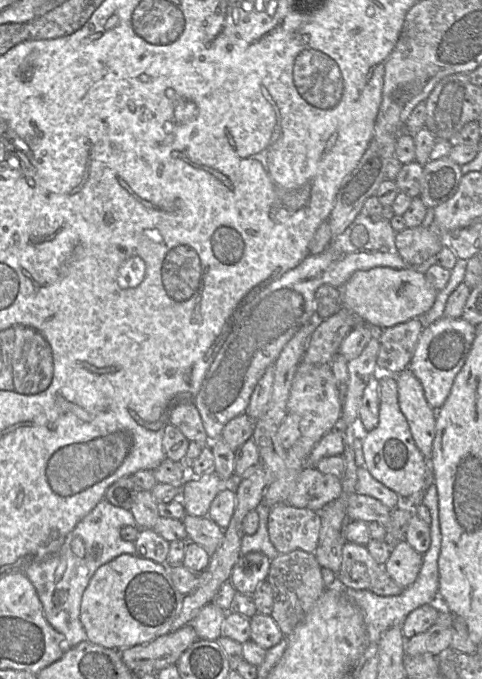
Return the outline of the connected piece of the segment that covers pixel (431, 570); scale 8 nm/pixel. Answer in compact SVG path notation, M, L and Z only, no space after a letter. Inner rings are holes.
M433 483L425 490L421 504L428 509L431 517L431 523L429 524L430 546L422 555L422 566L414 583L404 589L399 595L395 596L379 596L369 590L344 589L346 597L362 614L367 633L367 640L371 643L378 643L382 634L389 628L402 626L406 617L415 609L428 604L438 604L438 557L440 552L441 533L438 521L437 490Z

